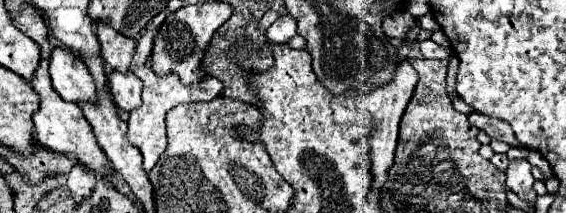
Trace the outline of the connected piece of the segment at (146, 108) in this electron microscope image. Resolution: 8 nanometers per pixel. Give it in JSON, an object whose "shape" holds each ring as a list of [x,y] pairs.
{"shape":[[[147,58],[147,62],[143,66],[131,66],[131,72],[143,82],[143,104],[133,110],[129,114],[129,130],[127,130],[127,140],[139,148],[139,152],[143,154],[143,168],[149,172],[155,162],[159,160],[159,156],[165,152],[167,146],[167,136],[165,136],[165,114],[177,106],[179,102],[198,102],[213,100],[215,96],[221,96],[223,92],[223,84],[213,78],[213,76],[205,76],[201,78],[197,84],[185,86],[177,74],[165,74],[159,76],[153,72],[151,68],[151,60]]]}

